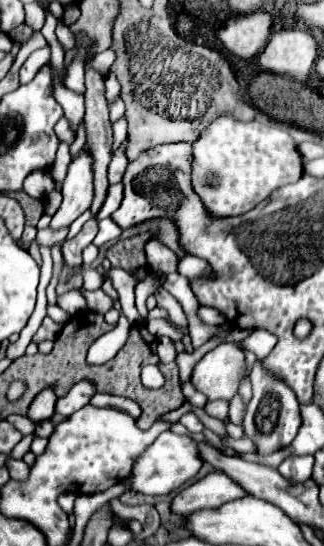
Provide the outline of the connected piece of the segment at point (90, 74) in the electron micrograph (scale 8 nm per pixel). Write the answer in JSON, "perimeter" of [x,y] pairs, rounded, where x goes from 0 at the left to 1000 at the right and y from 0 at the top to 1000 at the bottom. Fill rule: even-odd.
{"perimeter":[[[287,99],[262,114],[262,234],[281,238],[281,264],[293,264],[293,385],[281,392],[299,396],[336,344],[330,308],[343,297],[349,238],[324,179],[324,139],[275,121],[281,110]]]}

